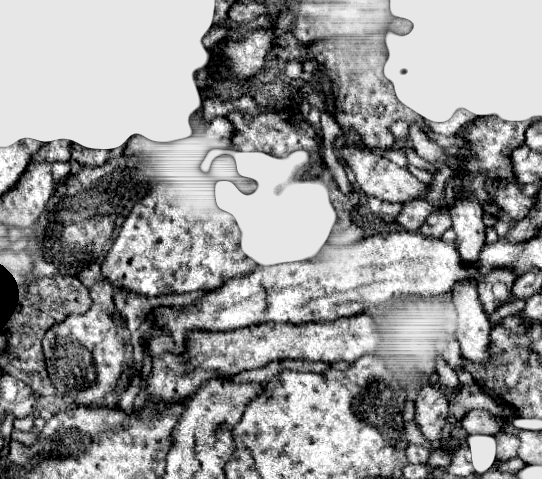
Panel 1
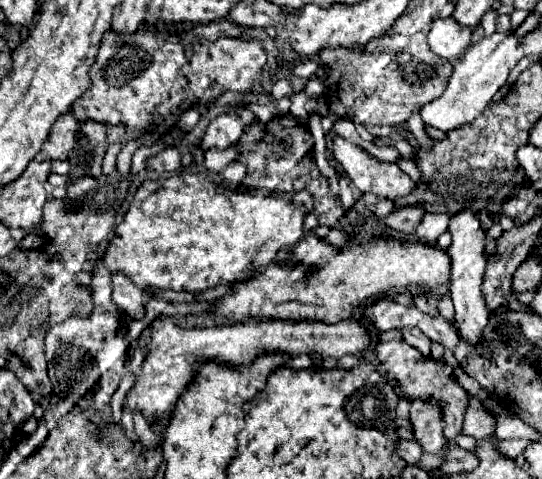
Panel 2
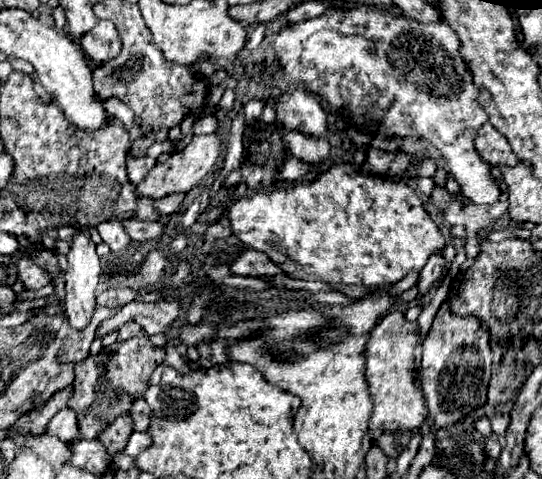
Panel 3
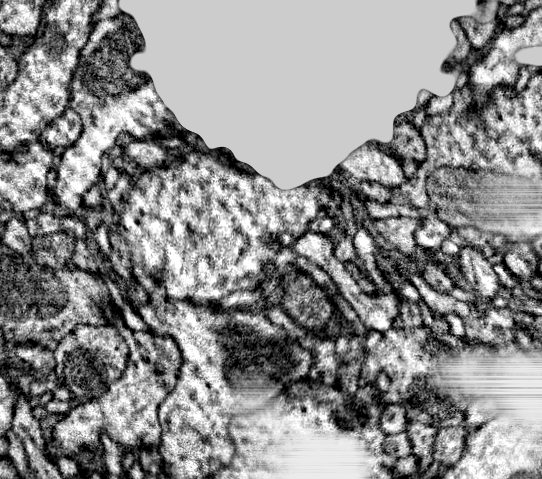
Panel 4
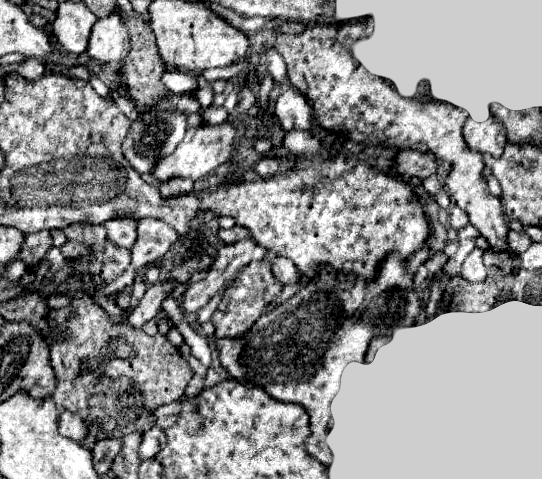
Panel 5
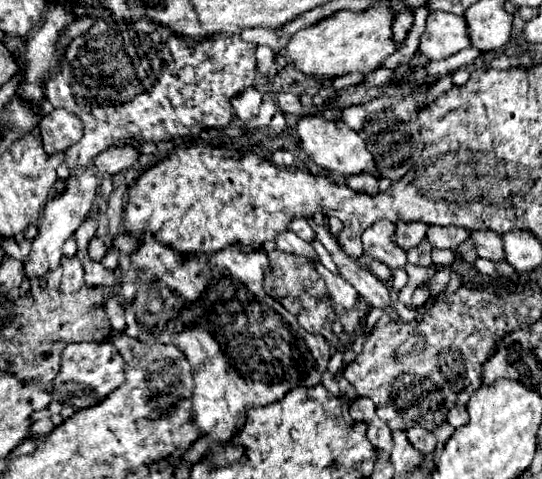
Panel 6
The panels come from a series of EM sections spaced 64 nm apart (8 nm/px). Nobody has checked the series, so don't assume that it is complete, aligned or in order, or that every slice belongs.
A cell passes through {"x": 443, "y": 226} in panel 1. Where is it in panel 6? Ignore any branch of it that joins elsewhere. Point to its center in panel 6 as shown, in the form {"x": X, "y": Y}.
{"x": 408, "y": 235}

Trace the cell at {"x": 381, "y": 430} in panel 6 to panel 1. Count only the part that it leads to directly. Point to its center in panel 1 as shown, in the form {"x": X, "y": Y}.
{"x": 418, "y": 454}

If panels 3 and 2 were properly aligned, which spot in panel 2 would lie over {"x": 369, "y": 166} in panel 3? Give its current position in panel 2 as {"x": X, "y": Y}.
{"x": 170, "y": 167}

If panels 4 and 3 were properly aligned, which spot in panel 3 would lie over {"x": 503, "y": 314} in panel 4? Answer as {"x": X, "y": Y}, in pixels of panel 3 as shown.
{"x": 58, "y": 320}

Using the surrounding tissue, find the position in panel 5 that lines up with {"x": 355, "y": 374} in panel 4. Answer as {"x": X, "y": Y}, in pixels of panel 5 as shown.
{"x": 188, "y": 373}

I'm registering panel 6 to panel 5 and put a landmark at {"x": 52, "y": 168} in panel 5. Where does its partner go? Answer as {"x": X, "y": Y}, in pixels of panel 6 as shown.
{"x": 491, "y": 164}

